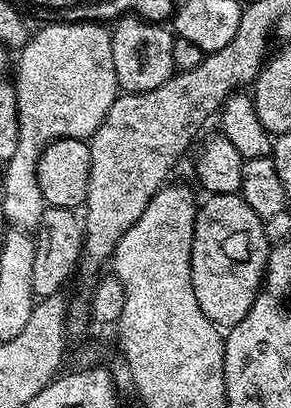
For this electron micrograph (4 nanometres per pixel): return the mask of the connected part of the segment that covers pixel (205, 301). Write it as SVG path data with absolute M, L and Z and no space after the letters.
M239 194L208 195L207 201L198 205L193 230L193 250L191 251L191 277L193 278L193 294L197 294L197 306L201 306L201 314L212 320L223 330L230 330L245 314L249 314L249 306L257 298L267 270L269 243L267 232L263 229L264 217L258 216Z

